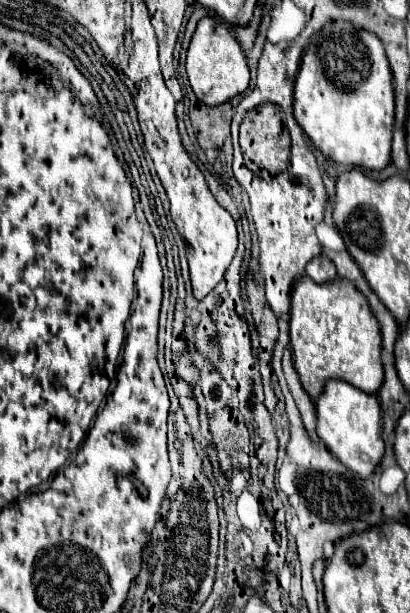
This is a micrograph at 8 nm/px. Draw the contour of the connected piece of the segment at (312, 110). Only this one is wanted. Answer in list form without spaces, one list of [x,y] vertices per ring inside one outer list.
[[[330,21],[314,33],[294,85],[294,117],[328,159],[370,171],[384,169],[392,147],[394,85],[382,41],[348,21]]]

